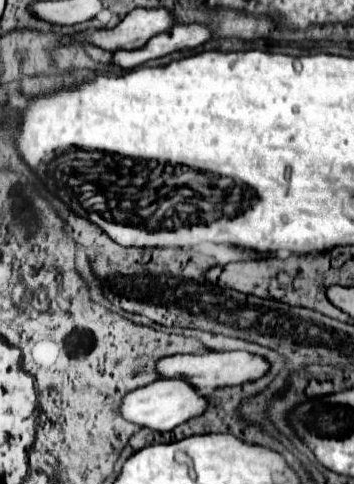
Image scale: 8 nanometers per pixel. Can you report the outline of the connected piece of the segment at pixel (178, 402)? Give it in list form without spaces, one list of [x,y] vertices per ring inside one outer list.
[[[158,379],[146,387],[134,389],[128,395],[124,395],[118,405],[118,415],[140,427],[148,427],[152,431],[164,433],[164,431],[172,431],[180,423],[196,417],[198,413],[204,413],[204,409],[206,409],[206,399],[202,395],[194,393],[194,389],[190,389],[190,385],[186,385],[184,381]]]

